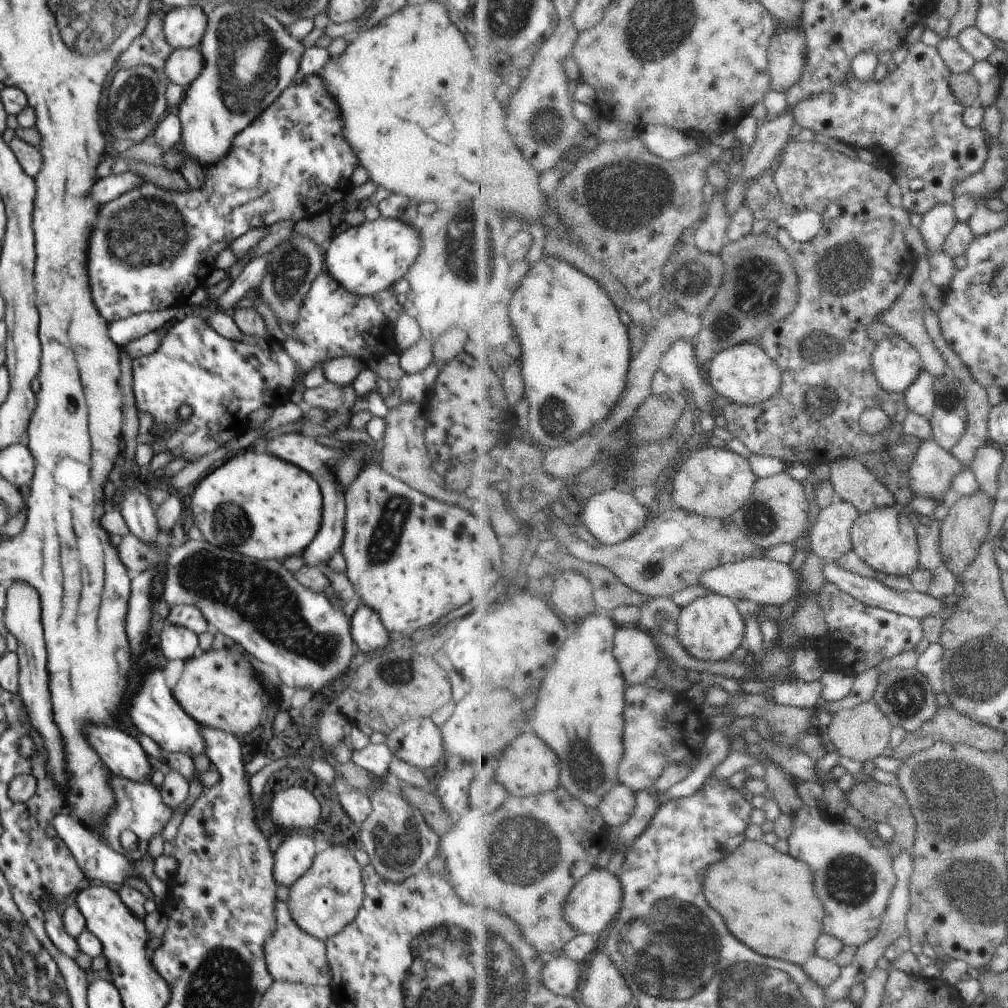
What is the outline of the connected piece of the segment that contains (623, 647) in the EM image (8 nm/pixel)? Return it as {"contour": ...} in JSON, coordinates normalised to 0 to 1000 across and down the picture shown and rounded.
{"contour":[[[634,619],[615,620],[611,629],[611,652],[618,661],[624,682],[641,680],[655,661],[654,641],[649,630]]]}

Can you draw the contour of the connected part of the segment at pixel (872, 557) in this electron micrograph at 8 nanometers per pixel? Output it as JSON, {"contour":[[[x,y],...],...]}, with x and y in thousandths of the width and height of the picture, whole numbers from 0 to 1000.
{"contour":[[[895,502],[875,503],[855,509],[846,528],[847,547],[857,558],[867,562],[872,567],[885,571],[903,571],[913,563],[912,523],[905,519],[903,510]]]}

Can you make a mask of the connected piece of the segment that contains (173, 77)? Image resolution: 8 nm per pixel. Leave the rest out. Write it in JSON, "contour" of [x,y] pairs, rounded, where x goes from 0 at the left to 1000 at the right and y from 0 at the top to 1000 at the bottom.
{"contour":[[[196,47],[174,49],[163,65],[165,81],[186,87],[200,71],[202,58]]]}

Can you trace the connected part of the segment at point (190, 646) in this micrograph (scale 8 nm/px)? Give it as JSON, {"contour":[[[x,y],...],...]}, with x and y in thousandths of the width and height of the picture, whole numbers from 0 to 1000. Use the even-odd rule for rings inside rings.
{"contour":[[[168,617],[163,619],[159,629],[159,643],[167,656],[180,655],[182,658],[197,647],[196,631],[181,621]]]}

